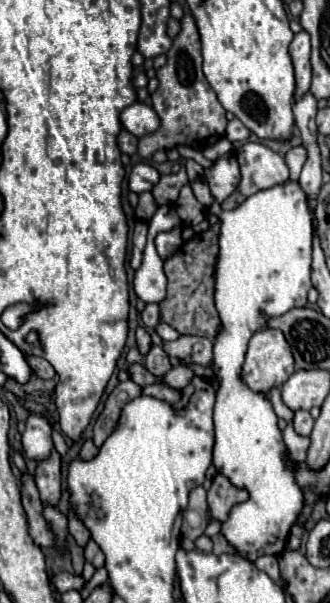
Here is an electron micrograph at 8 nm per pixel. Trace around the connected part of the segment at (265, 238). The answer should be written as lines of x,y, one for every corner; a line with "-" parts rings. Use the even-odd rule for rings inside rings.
234,150
226,156
214,160
214,166
206,170
206,184
210,186
216,202
210,206
210,212
222,220
220,228
220,254
216,262
216,308
222,320
222,328
214,340
214,370
220,380
216,392
214,406
214,428
216,428
216,444
214,444
214,466
220,474
226,474
234,486
246,488
250,498
232,508
230,518
222,524
222,534
226,540
238,550
240,556
254,562
264,554
278,556
286,548
286,538
290,528
298,520
298,514
304,508
304,494
294,482
294,472
284,464
282,454
286,452
282,432
278,428
278,418
272,410
266,394
252,392
242,380
240,370
244,364
244,354
248,348
248,340
256,330
260,330
268,318
282,316
292,308
306,306
306,296
312,286
310,282
310,260
312,260
312,212
306,202
306,194
296,182
288,182
284,186
274,186
264,192
256,192
246,198
236,210
222,210
222,202
236,192
240,184
240,170
234,158

